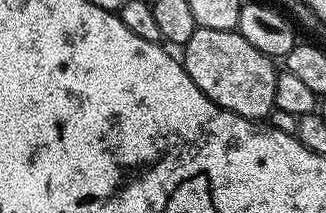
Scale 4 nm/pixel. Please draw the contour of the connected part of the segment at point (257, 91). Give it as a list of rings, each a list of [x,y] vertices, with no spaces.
[[[196,29],[194,36],[182,48],[182,65],[184,71],[222,108],[234,112],[243,118],[264,120],[271,115],[276,101],[274,84],[278,73],[273,59],[258,52],[236,30],[202,30]]]

